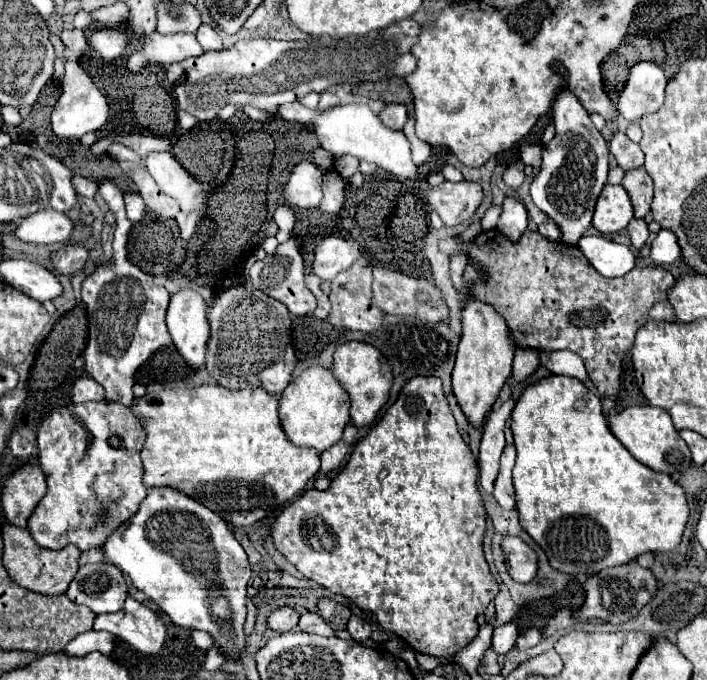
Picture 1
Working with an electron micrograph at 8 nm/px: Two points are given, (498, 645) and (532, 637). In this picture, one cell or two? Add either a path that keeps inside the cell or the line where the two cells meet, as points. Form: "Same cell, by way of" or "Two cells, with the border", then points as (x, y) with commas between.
Two cells, with the border (516, 646), (517, 638), (519, 638), (519, 635), (522, 632)

